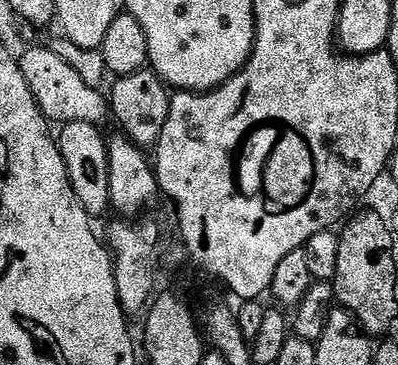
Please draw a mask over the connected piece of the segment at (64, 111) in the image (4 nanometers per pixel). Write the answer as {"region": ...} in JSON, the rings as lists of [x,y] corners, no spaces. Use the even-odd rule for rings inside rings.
{"region":[[[50,45],[31,46],[23,55],[18,55],[17,61],[25,76],[25,84],[29,84],[29,92],[33,92],[39,111],[47,118],[48,123],[84,122],[102,127],[103,121],[109,118],[109,102],[104,91],[89,88],[89,84],[85,84],[79,73],[65,64],[65,60],[61,60],[61,56],[57,56]]]}

